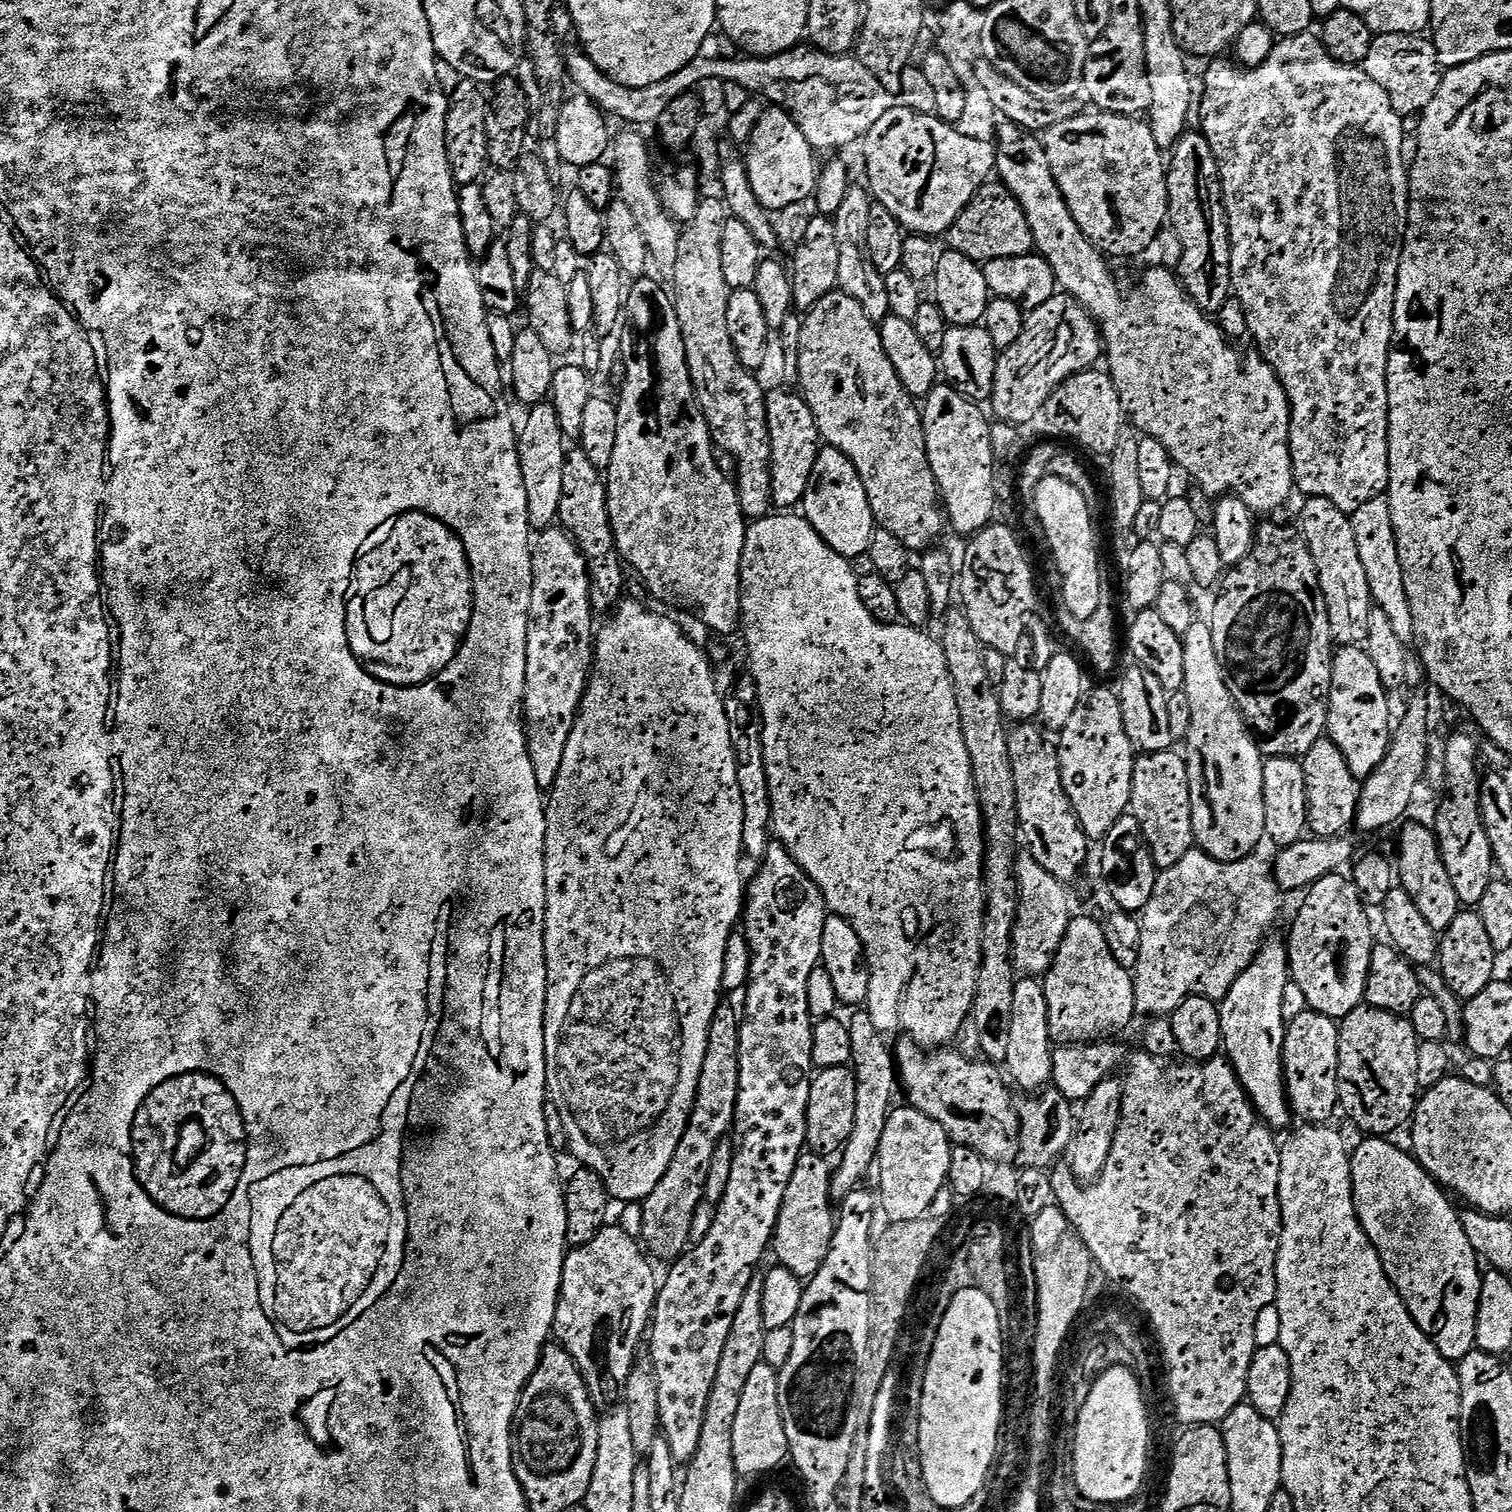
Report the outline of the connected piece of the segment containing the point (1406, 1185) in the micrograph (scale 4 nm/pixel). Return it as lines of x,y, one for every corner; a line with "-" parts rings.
1364,1138
1350,1152
1350,1202
1357,1210
1361,1230
1375,1248
1385,1273
1399,1292
1415,1324
1436,1338
1437,1348
1449,1362
1467,1359
1476,1343
1476,1309
1483,1290
1477,1252
1467,1242
1463,1219
1448,1200
1449,1195
1407,1151
1387,1144
1384,1138

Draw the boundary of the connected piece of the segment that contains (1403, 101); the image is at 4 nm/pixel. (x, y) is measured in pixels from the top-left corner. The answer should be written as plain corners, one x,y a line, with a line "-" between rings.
1381,32
1373,35
1372,44
1362,59
1364,72
1386,90
1392,108
1401,118
1423,113
1442,79
1436,47
1431,39
1422,37
1411,32

